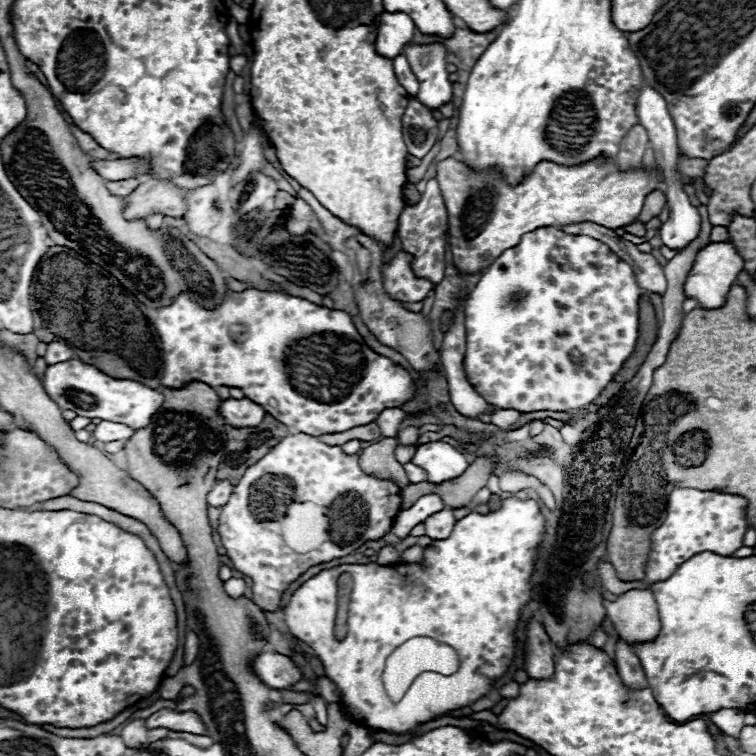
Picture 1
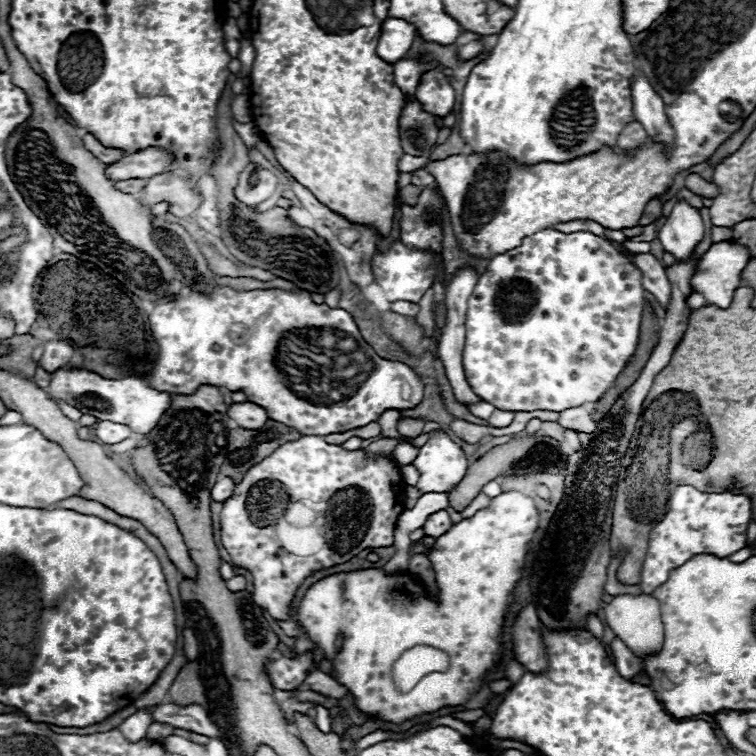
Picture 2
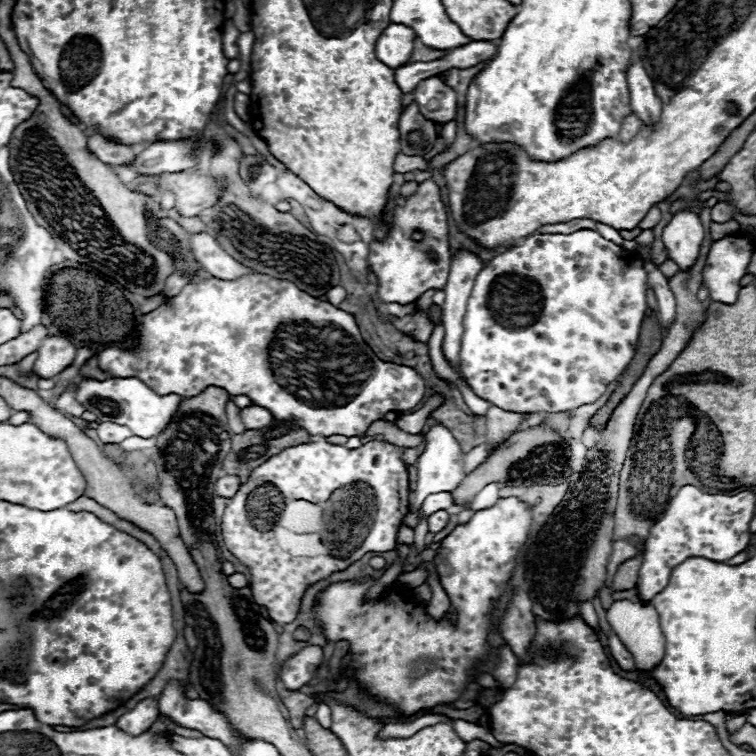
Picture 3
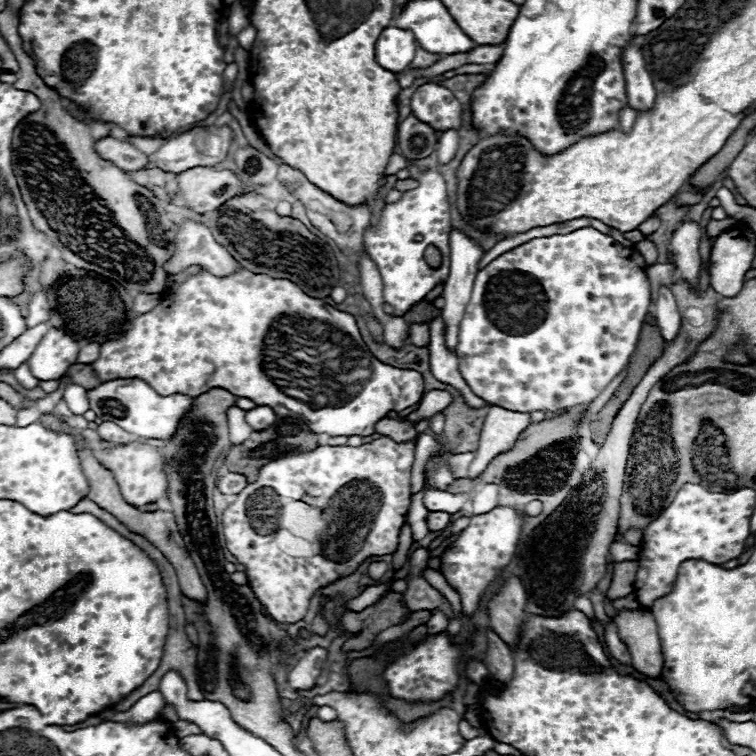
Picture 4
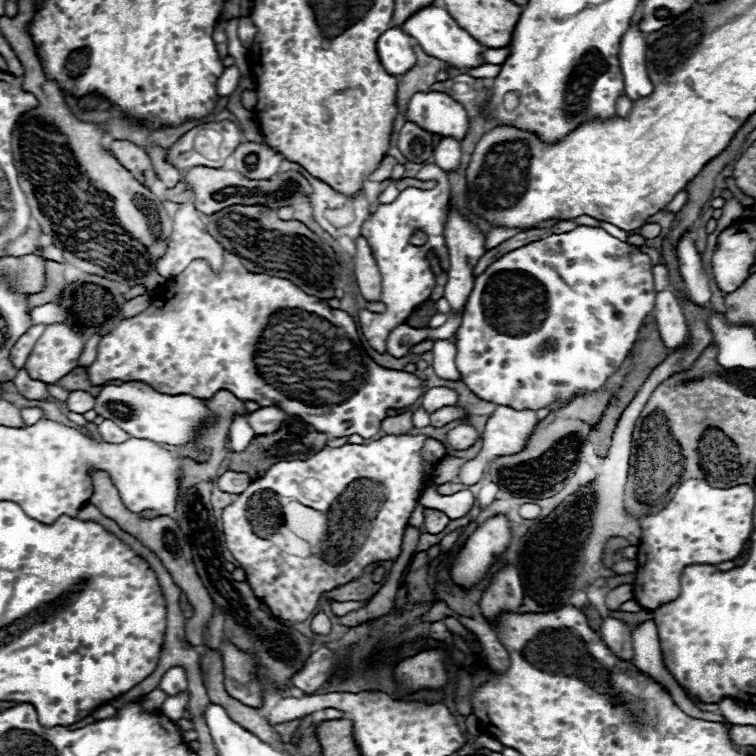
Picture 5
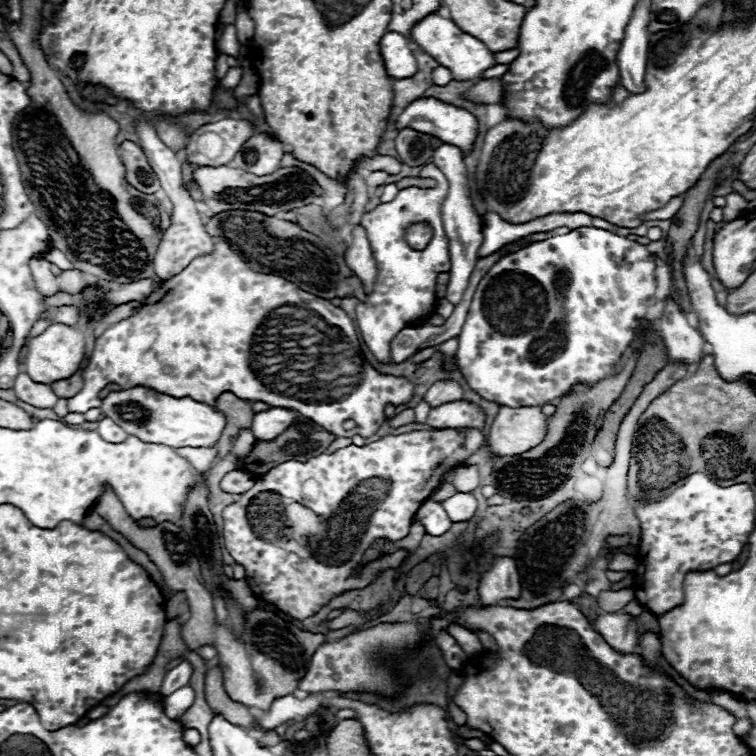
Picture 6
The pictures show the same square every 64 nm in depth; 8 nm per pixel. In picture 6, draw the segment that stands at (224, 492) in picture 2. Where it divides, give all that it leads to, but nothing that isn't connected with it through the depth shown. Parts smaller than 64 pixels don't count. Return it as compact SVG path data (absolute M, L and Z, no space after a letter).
M242 470L228 472L220 482L220 488L230 494L242 494L242 492L250 490L252 486L254 486L254 476L250 472L242 472Z

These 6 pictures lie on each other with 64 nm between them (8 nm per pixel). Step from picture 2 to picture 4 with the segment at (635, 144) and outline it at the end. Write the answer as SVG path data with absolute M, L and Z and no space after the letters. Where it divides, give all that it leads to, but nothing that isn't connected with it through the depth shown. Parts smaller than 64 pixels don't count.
M626 106L622 112L620 112L620 130L622 132L630 132L632 130L632 126L634 126L634 122L636 122L636 112L630 108L630 106Z

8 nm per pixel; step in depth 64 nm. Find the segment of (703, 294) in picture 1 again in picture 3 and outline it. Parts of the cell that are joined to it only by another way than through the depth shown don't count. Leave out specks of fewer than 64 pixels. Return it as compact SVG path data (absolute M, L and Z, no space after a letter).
M724 236L712 244L702 270L702 284L708 288L710 300L722 304L736 300L752 254L754 244L746 236Z

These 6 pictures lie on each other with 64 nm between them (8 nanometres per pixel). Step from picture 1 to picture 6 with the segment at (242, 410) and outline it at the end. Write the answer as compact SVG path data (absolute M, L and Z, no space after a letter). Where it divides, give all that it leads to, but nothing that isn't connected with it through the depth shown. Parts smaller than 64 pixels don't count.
M272 406L268 410L256 412L252 418L252 432L258 440L272 440L274 436L282 434L294 420L296 420L296 412L286 410L286 408L278 408Z

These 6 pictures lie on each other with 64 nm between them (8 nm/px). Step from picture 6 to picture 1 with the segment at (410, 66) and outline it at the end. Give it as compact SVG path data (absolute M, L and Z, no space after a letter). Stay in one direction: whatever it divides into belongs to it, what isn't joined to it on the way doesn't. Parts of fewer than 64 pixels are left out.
M380 12L376 28L376 52L386 58L402 54L406 42L412 40L414 22L404 12Z

